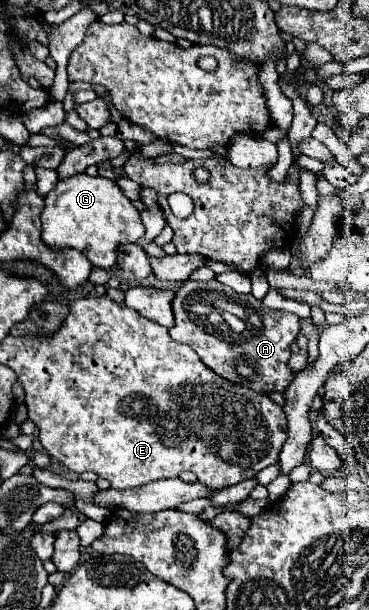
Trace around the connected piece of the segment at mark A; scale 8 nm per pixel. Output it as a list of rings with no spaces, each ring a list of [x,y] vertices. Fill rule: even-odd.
[[[187,280],[175,294],[173,312],[175,312],[175,326],[169,330],[171,338],[179,344],[191,346],[193,352],[199,354],[201,362],[207,368],[211,368],[215,374],[219,374],[235,384],[249,386],[255,392],[263,392],[263,394],[267,394],[269,390],[283,392],[287,388],[287,384],[291,382],[293,372],[287,368],[287,360],[291,356],[289,346],[297,340],[297,334],[301,330],[299,316],[263,308],[263,306],[259,306],[259,300],[253,294],[239,294],[217,280],[209,280],[209,282]],[[189,304],[211,304],[217,312],[229,312],[229,314],[237,316],[245,324],[243,334],[237,334],[235,340],[233,338],[229,340],[223,334],[207,332],[203,326],[193,322]],[[239,366],[243,366],[245,370],[241,372]]]

